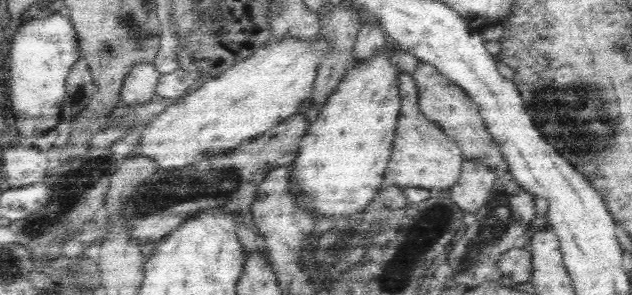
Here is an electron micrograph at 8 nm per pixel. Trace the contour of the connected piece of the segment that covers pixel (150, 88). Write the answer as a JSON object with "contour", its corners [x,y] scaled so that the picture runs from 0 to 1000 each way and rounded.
{"contour":[[[215,210],[196,268],[190,305],[190,342],[199,359],[236,346],[245,319],[253,261],[242,210]]]}

